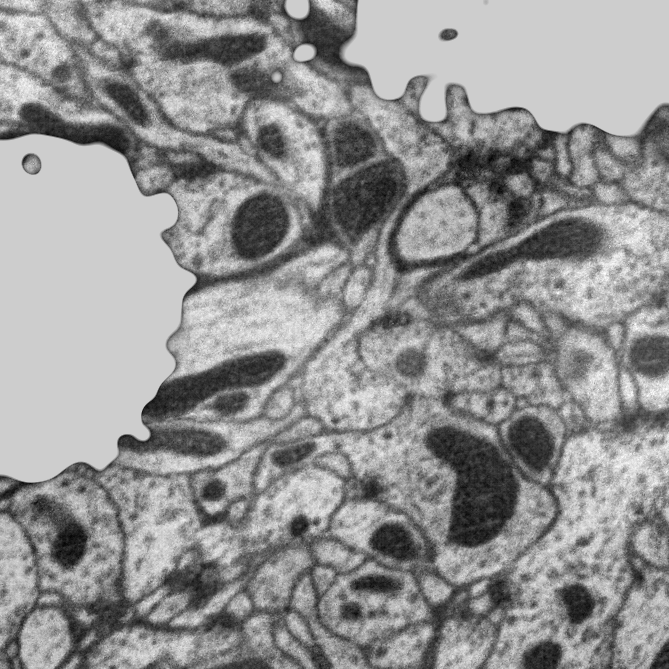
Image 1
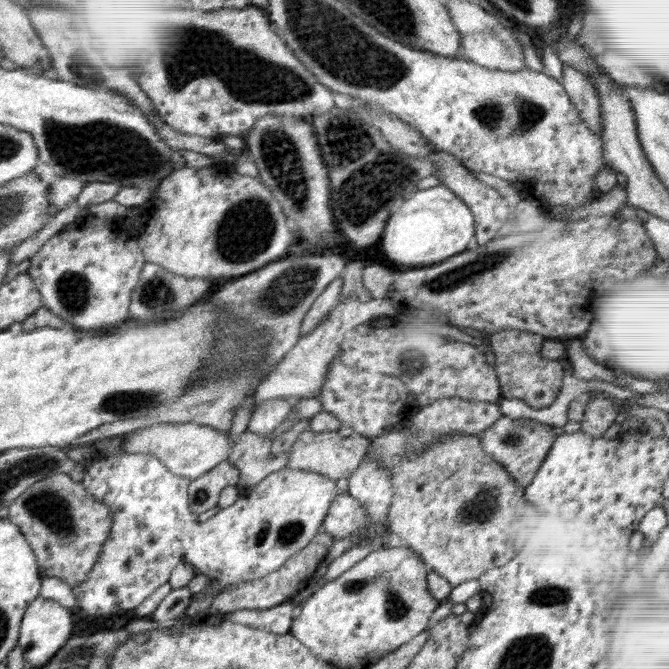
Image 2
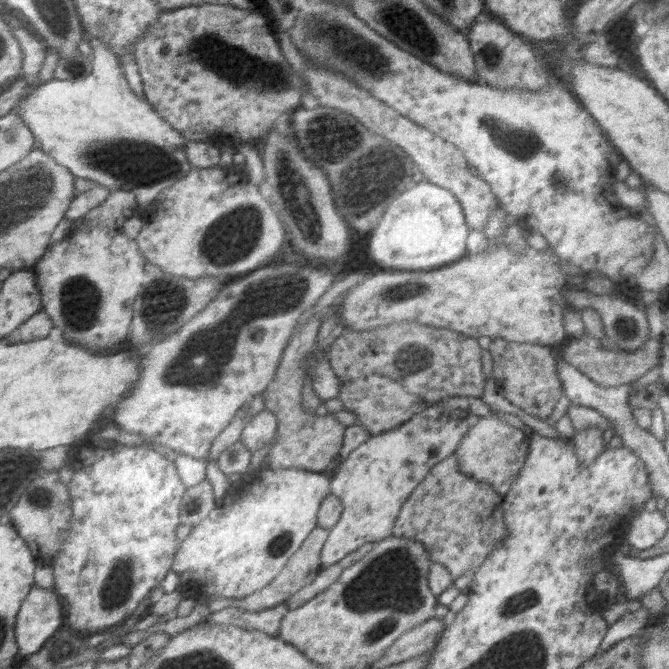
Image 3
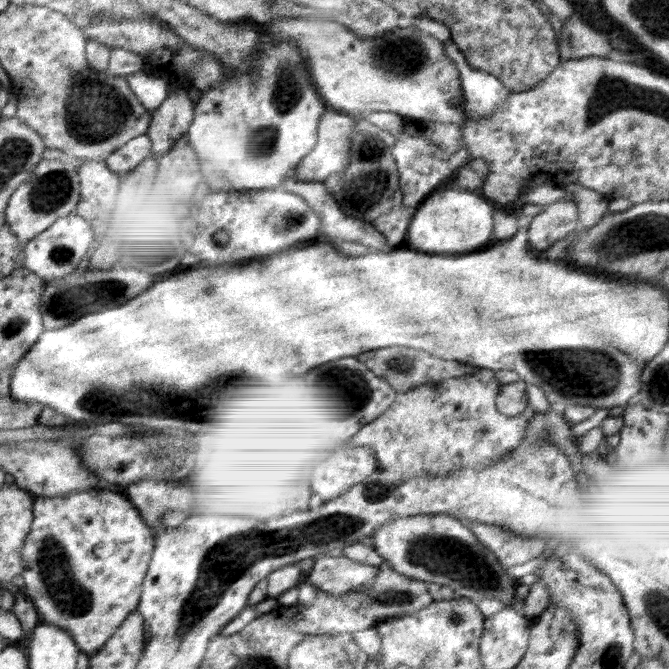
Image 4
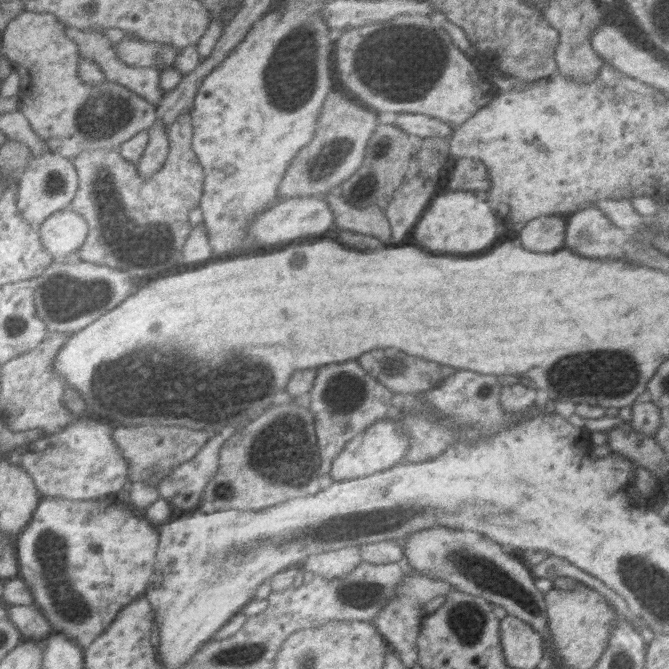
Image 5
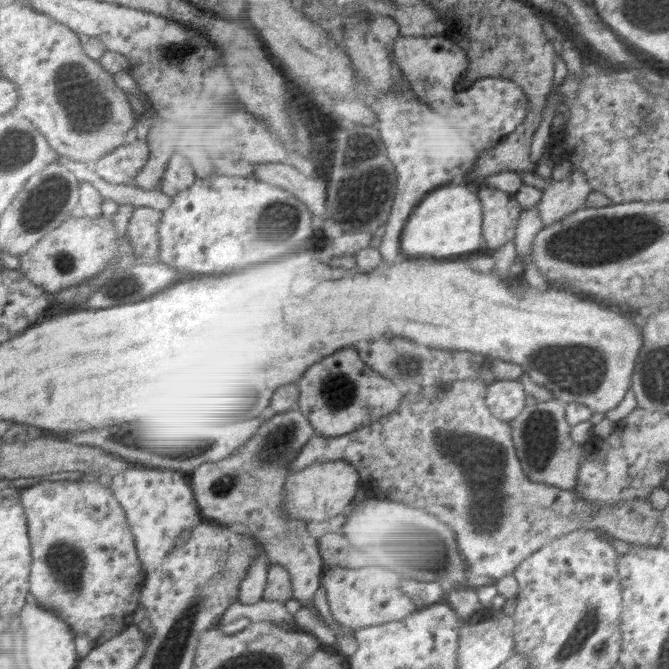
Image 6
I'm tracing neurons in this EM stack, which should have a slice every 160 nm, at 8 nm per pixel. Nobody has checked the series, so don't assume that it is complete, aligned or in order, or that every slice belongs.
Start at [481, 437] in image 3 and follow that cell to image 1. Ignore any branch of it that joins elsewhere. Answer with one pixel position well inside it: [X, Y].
[534, 435]

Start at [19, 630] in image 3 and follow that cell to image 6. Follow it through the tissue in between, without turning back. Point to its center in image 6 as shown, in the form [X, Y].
[50, 652]

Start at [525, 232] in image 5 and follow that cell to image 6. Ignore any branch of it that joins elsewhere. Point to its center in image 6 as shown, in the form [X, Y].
[559, 199]

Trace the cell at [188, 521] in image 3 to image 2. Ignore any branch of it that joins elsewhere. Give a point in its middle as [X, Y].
[205, 493]

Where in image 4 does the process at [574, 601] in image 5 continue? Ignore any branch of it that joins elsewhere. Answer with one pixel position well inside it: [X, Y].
[554, 638]

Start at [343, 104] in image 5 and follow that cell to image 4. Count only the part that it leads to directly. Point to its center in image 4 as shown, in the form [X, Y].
[331, 156]

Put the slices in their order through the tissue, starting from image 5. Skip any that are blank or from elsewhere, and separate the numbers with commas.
5, 4, 6, 1, 2, 3

